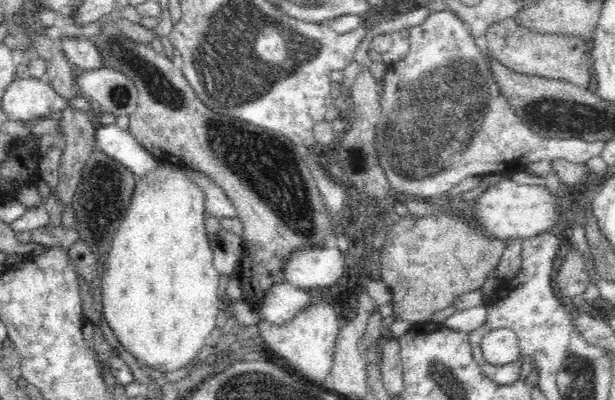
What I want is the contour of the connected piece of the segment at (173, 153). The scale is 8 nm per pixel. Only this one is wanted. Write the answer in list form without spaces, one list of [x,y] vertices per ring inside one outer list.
[[[104,16],[101,19],[100,28],[101,31],[99,34],[94,36],[92,40],[101,53],[103,67],[124,72],[130,77],[138,90],[138,103],[136,104],[137,110],[135,110],[133,114],[128,115],[128,132],[131,133],[131,136],[135,137],[137,143],[139,143],[143,149],[153,154],[153,157],[155,157],[158,162],[163,161],[163,163],[170,163],[171,165],[181,165],[181,167],[197,170],[203,175],[206,175],[213,183],[217,184],[217,186],[223,190],[223,193],[225,193],[225,195],[229,198],[229,201],[231,201],[235,205],[235,208],[237,208],[238,217],[243,221],[244,224],[244,231],[241,234],[244,254],[241,258],[240,273],[236,278],[239,279],[242,285],[242,298],[246,300],[246,302],[249,303],[250,306],[256,310],[256,312],[260,313],[260,306],[262,304],[265,291],[271,285],[285,281],[282,271],[285,258],[287,258],[291,252],[299,250],[299,248],[309,248],[309,246],[313,246],[314,248],[315,246],[319,246],[320,248],[324,247],[323,242],[325,242],[325,240],[329,238],[331,234],[335,234],[335,225],[333,225],[334,221],[330,217],[329,210],[327,210],[327,205],[325,205],[325,202],[323,202],[323,195],[316,186],[316,182],[312,176],[311,170],[309,170],[309,168],[307,168],[308,165],[303,162],[303,154],[295,152],[295,148],[297,147],[295,147],[291,141],[285,139],[285,137],[282,135],[279,135],[279,133],[253,127],[243,121],[229,119],[227,117],[217,115],[217,113],[211,111],[211,109],[207,108],[207,106],[205,106],[197,98],[195,91],[190,87],[185,75],[180,71],[177,59],[169,59],[165,54],[156,52],[148,43],[141,43],[127,37],[127,35],[125,35],[125,33],[123,33],[123,31],[121,31],[117,25],[115,25],[115,21],[113,21],[112,17]]]

